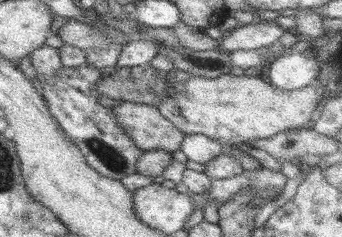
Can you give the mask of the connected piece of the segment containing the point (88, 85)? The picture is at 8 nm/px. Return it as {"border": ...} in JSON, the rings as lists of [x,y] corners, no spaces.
{"border":[[[86,64],[74,68],[60,67],[54,74],[45,78],[40,93],[48,112],[70,142],[82,153],[86,164],[98,174],[120,181],[124,176],[135,173],[136,161],[143,150],[125,135],[111,108],[98,102],[101,96],[95,86],[104,73]]]}

